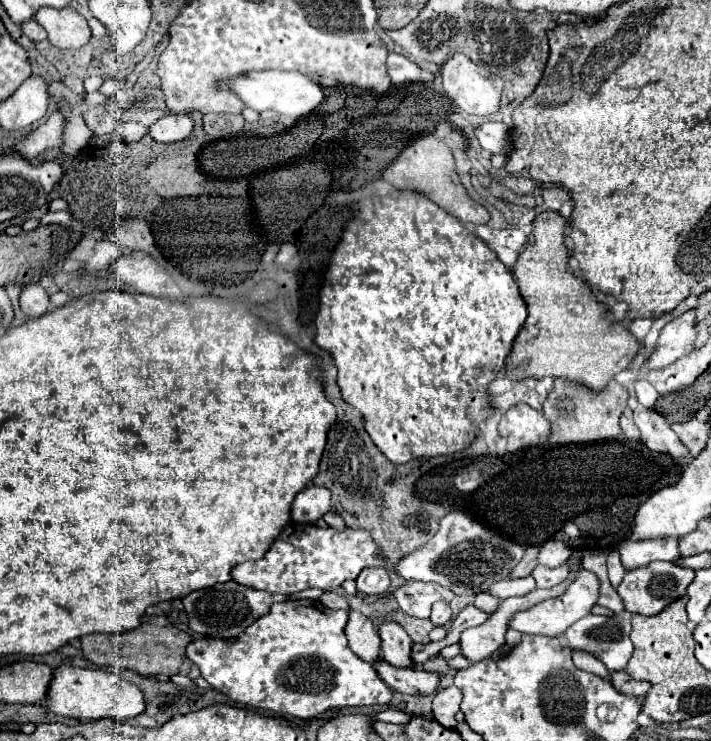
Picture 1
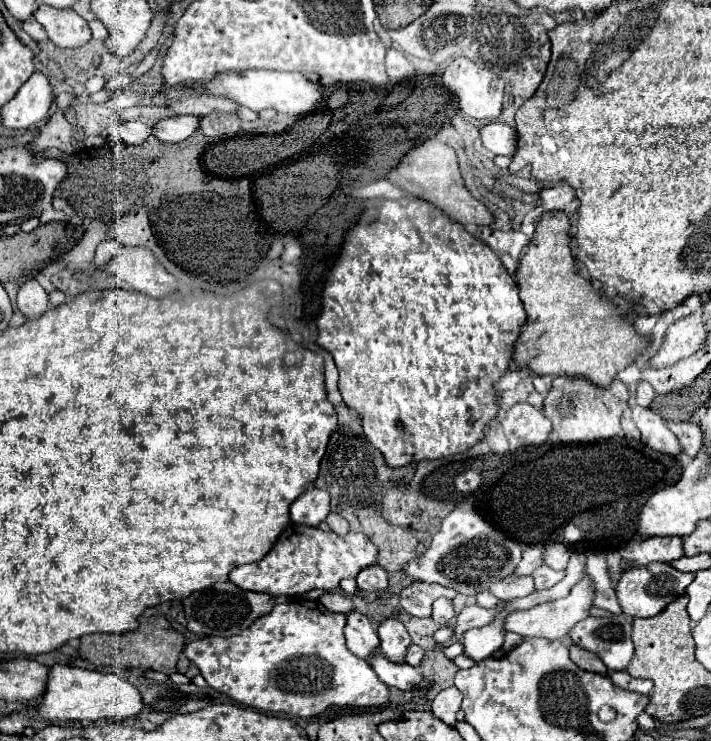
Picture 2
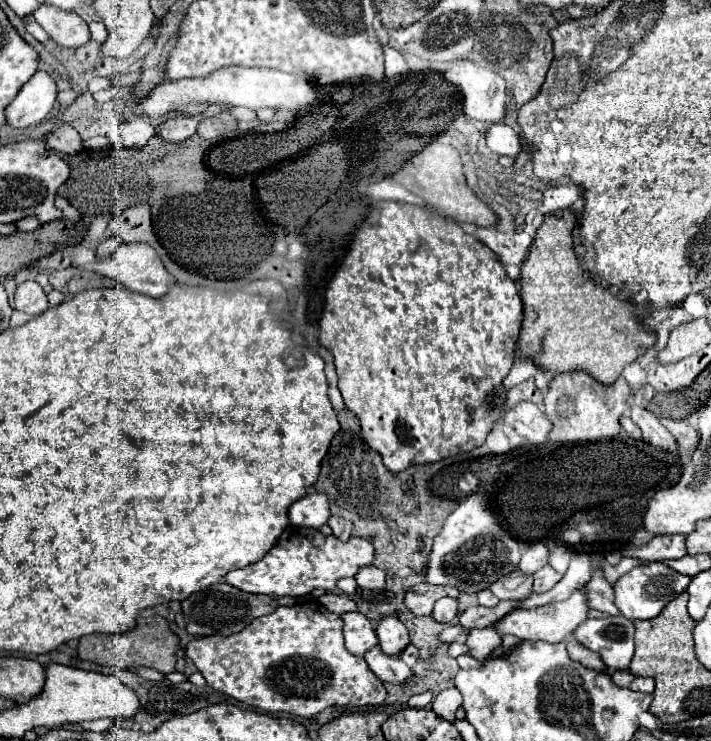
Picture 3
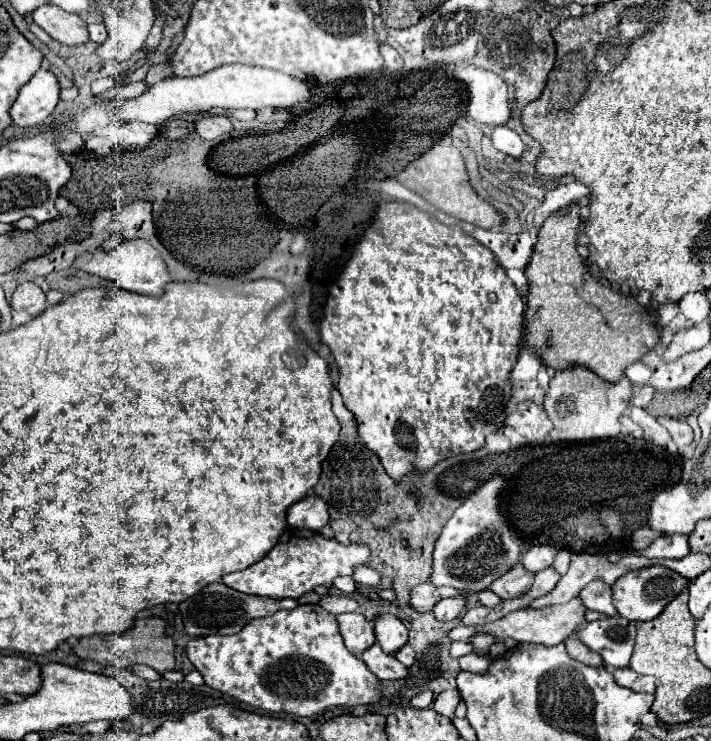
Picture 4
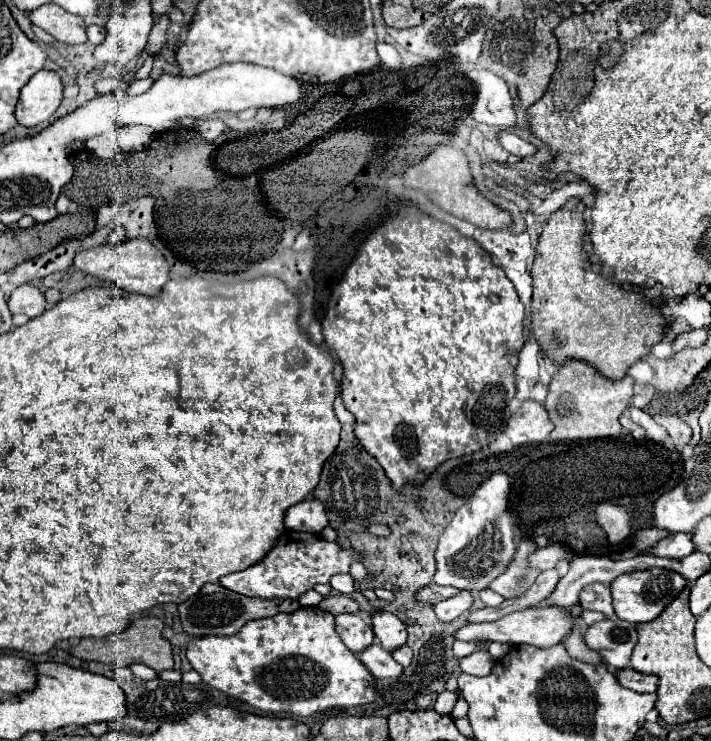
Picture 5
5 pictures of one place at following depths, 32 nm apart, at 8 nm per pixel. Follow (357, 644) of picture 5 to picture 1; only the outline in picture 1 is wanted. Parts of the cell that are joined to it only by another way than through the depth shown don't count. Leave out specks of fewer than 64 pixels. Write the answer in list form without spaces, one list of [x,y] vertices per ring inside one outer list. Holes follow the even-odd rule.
[[[350,612],[346,624],[348,646],[366,662],[376,662],[380,658],[380,636],[374,630],[374,624],[360,612]]]

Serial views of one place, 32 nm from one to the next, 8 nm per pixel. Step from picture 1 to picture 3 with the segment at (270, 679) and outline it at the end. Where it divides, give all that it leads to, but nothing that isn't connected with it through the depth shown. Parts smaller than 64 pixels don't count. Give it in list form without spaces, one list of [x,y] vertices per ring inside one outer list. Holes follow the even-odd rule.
[[[318,600],[280,606],[276,608],[276,612],[256,618],[248,628],[228,638],[196,638],[188,642],[186,656],[202,672],[208,686],[264,712],[288,712],[300,718],[312,718],[328,706],[378,706],[386,700],[386,688],[368,668],[366,660],[356,658],[346,650],[342,636],[342,618],[328,612]]]

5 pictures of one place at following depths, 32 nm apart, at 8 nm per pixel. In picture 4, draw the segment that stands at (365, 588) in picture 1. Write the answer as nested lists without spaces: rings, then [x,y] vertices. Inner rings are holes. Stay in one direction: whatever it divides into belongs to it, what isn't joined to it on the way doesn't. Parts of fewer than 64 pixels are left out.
[[[358,566],[354,576],[352,576],[360,586],[368,586],[368,588],[380,588],[380,580],[382,574],[378,574],[378,570],[370,568],[370,566]]]

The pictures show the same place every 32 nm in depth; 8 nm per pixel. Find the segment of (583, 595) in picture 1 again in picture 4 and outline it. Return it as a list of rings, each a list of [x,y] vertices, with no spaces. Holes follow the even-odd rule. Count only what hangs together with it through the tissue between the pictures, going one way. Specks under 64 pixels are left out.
[[[574,596],[568,604],[552,604],[552,606],[544,606],[544,608],[538,608],[538,610],[532,610],[532,608],[522,608],[522,610],[516,610],[516,612],[510,612],[508,616],[496,620],[496,622],[490,622],[490,624],[484,624],[484,626],[456,626],[452,628],[446,636],[454,642],[454,640],[462,640],[462,642],[468,642],[472,634],[476,632],[490,632],[494,636],[498,636],[500,640],[504,638],[514,638],[518,642],[532,642],[532,644],[560,644],[564,642],[570,634],[576,632],[576,628],[580,624],[584,624],[584,604],[580,600],[580,596]]]

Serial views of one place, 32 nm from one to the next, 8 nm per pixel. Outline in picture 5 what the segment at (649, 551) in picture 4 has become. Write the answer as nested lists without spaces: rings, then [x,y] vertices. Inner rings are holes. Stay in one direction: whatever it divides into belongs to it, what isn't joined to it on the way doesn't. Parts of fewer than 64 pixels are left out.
[[[670,534],[670,536],[658,540],[646,554],[680,560],[680,558],[692,554],[692,550],[694,550],[692,534]]]

